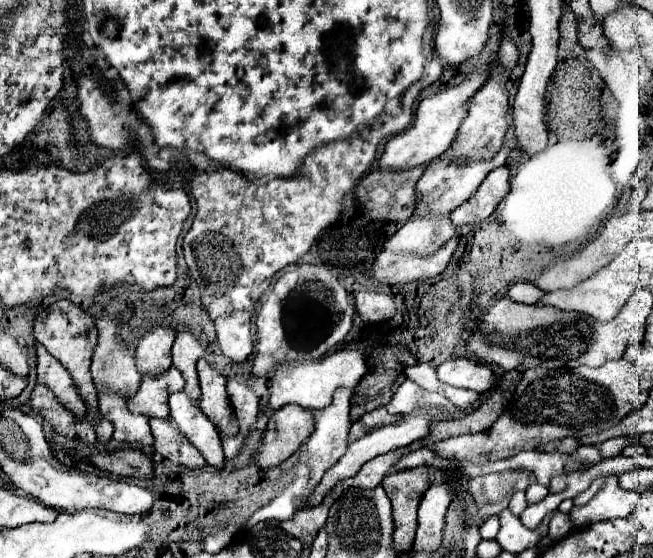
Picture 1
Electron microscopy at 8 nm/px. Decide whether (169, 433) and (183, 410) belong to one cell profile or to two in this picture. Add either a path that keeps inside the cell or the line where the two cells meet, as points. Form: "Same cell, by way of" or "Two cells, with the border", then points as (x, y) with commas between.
Two cells, with the border (170, 417), (175, 421), (177, 428), (187, 437), (187, 440), (190, 440), (191, 444), (203, 455), (207, 467)

